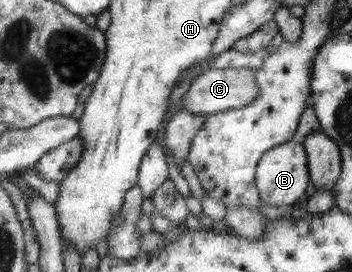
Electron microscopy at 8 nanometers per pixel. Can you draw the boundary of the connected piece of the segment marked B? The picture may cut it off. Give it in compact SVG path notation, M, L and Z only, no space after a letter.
M290 140L266 151L257 168L257 187L261 192L262 202L280 207L283 204L296 205L296 201L306 193L312 177L308 177L305 145L300 140Z

